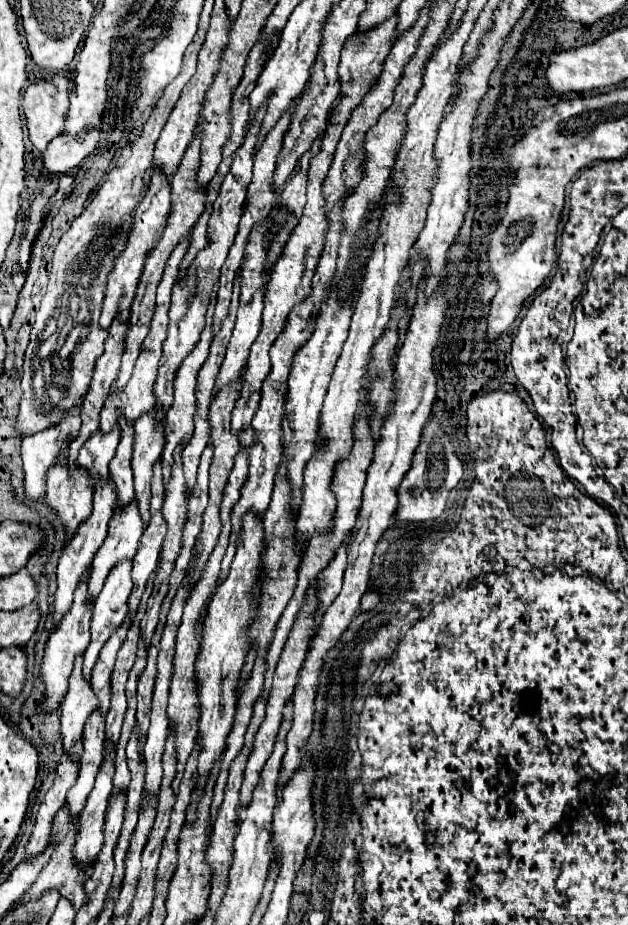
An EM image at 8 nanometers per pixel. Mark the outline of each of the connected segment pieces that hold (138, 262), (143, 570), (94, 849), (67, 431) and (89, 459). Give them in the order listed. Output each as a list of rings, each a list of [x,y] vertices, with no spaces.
[[[156,169],[154,175],[152,175],[152,187],[148,189],[148,195],[144,197],[140,207],[136,207],[136,219],[132,221],[132,235],[128,237],[126,249],[122,251],[120,259],[116,259],[116,267],[112,269],[112,279],[108,279],[104,311],[102,311],[102,317],[100,317],[100,323],[102,323],[104,329],[108,329],[108,323],[112,323],[112,319],[116,315],[120,315],[122,319],[128,319],[128,315],[130,315],[130,305],[132,305],[132,299],[136,295],[136,287],[140,283],[140,275],[142,275],[144,263],[148,259],[148,253],[152,251],[152,247],[156,247],[156,243],[160,239],[160,233],[164,231],[166,221],[168,221],[170,191],[172,191],[170,181],[172,181],[170,175]]]
[[[154,463],[154,477],[152,477],[152,499],[150,499],[150,523],[140,539],[138,551],[134,555],[134,569],[132,569],[132,581],[134,589],[128,599],[130,613],[134,615],[138,609],[138,603],[142,599],[146,581],[152,571],[158,567],[158,553],[162,549],[162,541],[166,535],[166,521],[162,519],[162,501],[164,501],[164,481],[162,481],[162,463]]]
[[[104,747],[104,761],[100,765],[100,773],[96,777],[94,791],[88,797],[86,807],[80,815],[80,833],[76,837],[76,859],[80,863],[80,873],[84,875],[84,867],[90,859],[94,859],[100,853],[100,847],[104,845],[104,819],[108,809],[108,799],[114,791],[112,777],[114,777],[114,763],[116,763],[116,751]]]
[[[82,405],[72,407],[64,413],[64,419],[58,425],[22,439],[24,487],[30,499],[46,495],[46,471],[52,463],[56,463],[66,435],[76,435],[80,429],[80,409]]]
[[[114,425],[108,433],[102,433],[100,429],[94,431],[80,449],[78,465],[86,467],[90,475],[108,475],[108,463],[116,453],[118,443],[120,443],[120,425]]]

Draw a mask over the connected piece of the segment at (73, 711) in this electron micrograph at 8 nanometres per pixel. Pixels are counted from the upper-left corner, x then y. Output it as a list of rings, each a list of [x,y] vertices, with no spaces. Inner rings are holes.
[[[82,655],[76,659],[68,693],[60,705],[64,751],[76,759],[82,755],[82,731],[88,715],[98,707],[90,679],[82,673]]]

